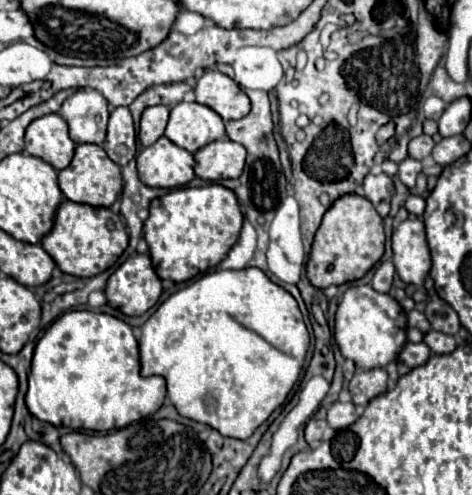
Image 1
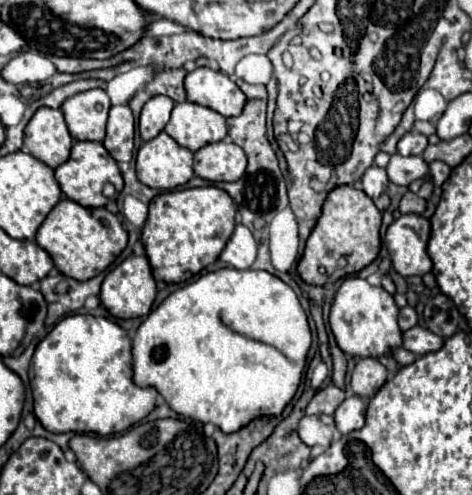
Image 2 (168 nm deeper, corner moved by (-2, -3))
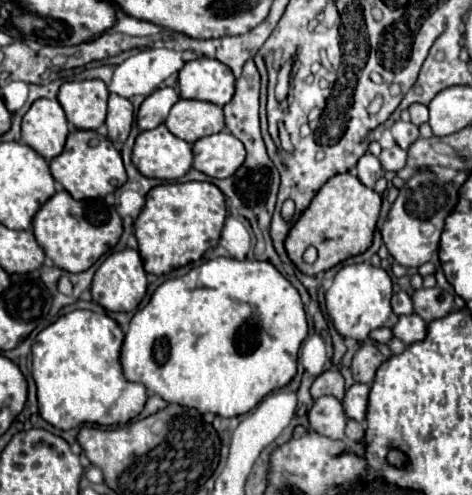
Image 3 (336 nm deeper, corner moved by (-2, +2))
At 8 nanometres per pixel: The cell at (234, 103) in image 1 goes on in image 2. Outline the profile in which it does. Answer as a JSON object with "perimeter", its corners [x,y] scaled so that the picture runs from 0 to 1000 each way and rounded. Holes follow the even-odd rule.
{"perimeter":[[[419,135],[403,143],[390,160],[394,200],[432,216],[462,224],[475,236],[508,232],[521,208],[521,196],[496,164],[470,143],[441,135]]]}

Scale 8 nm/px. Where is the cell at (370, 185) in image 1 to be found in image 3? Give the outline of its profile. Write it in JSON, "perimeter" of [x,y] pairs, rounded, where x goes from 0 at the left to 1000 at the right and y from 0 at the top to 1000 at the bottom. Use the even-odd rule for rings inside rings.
{"perimeter":[[[780,307],[780,311],[771,311],[771,315],[758,323],[754,352],[758,352],[758,364],[763,364],[771,376],[792,380],[797,364],[814,356],[814,343],[809,343],[809,335],[805,335],[805,323]]]}

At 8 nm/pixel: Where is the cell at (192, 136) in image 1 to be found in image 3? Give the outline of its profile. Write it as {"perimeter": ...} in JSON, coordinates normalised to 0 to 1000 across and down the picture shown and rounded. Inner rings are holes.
{"perimeter":[[[381,198],[352,238],[352,259],[369,275],[411,291],[432,275],[475,263],[475,226],[445,206]]]}

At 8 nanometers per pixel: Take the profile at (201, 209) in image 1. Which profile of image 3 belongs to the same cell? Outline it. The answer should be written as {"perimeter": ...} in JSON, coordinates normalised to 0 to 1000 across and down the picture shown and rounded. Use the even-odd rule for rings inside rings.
{"perimeter":[[[381,368],[326,376],[309,392],[309,416],[284,448],[292,509],[301,517],[305,545],[339,558],[424,525],[436,505],[462,493],[479,436],[479,400],[470,384],[449,368]]]}

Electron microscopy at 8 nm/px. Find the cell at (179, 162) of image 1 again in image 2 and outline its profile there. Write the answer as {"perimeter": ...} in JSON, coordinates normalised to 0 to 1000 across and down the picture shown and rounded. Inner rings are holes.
{"perimeter":[[[347,265],[309,285],[288,313],[288,354],[322,382],[369,382],[407,358],[407,305],[381,297]]]}

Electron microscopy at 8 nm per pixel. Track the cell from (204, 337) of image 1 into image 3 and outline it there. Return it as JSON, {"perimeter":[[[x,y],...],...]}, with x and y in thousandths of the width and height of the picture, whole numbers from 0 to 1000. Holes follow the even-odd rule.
{"perimeter":[[[466,519],[411,537],[386,560],[347,570],[322,594],[318,610],[297,622],[275,651],[254,731],[263,739],[267,703],[263,760],[275,772],[301,772],[314,798],[331,796],[356,816],[415,824],[424,836],[449,832],[470,844],[492,844],[521,836],[564,796],[619,772],[629,752],[631,709],[650,677],[653,655],[636,594],[576,533]],[[525,651],[542,651],[544,663],[517,663]],[[369,659],[377,659],[377,667],[369,667]],[[335,691],[339,703],[331,703],[326,715],[326,695]]]}

